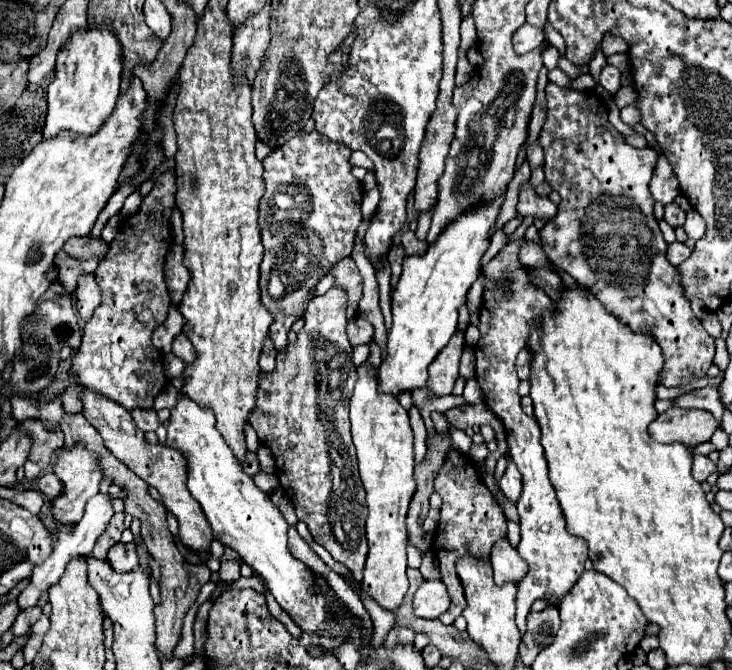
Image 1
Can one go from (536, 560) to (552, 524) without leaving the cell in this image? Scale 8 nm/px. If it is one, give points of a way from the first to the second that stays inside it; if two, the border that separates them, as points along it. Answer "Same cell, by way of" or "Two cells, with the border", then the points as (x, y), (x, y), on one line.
Same cell, by way of (541, 554), (549, 544)

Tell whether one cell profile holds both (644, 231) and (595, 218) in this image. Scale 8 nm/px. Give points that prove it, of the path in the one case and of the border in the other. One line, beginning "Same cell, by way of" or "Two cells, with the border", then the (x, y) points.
Same cell, by way of (619, 230)

